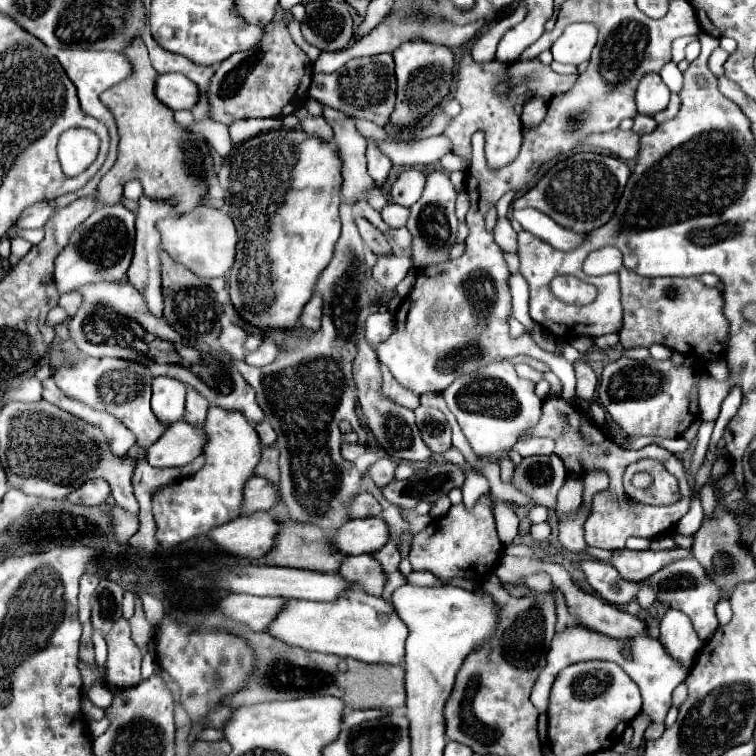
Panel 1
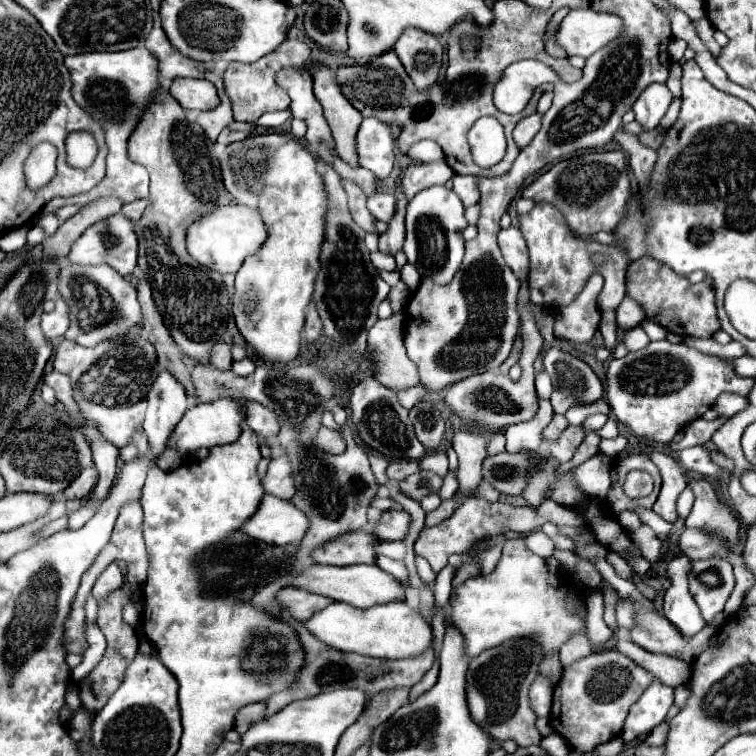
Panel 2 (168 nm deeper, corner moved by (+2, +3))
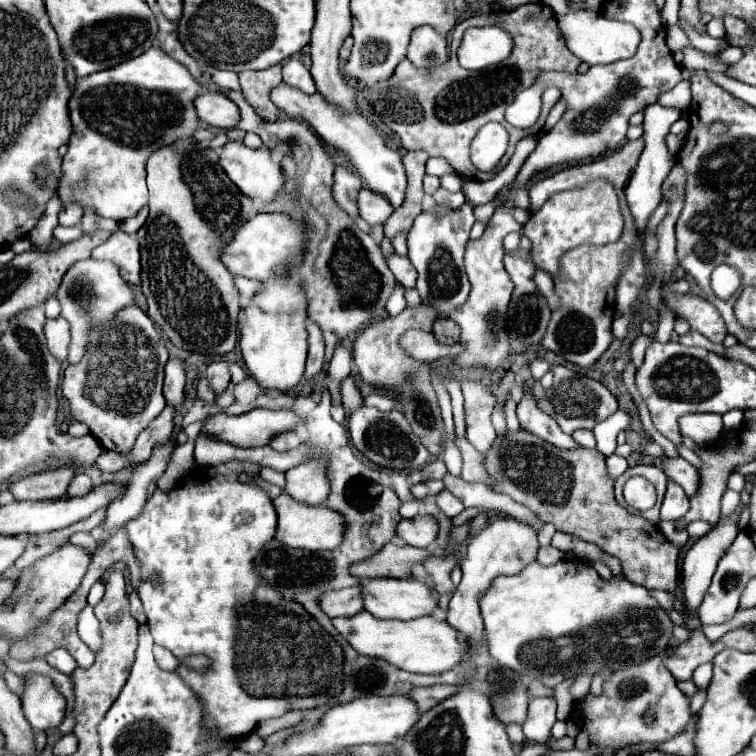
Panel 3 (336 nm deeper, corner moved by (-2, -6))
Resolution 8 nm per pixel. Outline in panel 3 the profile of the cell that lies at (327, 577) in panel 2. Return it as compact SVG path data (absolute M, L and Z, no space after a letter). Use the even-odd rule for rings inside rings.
M364 579L360 581L362 587L362 603L364 609L378 617L378 619L402 619L410 621L416 617L430 615L432 609L436 607L436 601L430 597L430 589L420 583L420 581L410 581L410 579Z

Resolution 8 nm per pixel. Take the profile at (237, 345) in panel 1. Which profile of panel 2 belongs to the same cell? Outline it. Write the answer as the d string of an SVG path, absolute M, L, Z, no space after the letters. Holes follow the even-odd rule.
M218 342L218 344L214 344L212 354L210 354L210 366L218 368L218 370L230 370L230 366L232 366L230 350L232 350L232 346L226 344L226 342Z

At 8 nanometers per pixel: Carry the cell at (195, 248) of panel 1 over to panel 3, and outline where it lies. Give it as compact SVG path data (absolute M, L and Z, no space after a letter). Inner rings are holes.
M260 213L248 219L230 239L230 243L220 247L220 261L224 267L234 275L242 275L248 279L264 281L272 267L276 265L292 265L300 259L304 249L304 229L302 225L294 223L284 213Z

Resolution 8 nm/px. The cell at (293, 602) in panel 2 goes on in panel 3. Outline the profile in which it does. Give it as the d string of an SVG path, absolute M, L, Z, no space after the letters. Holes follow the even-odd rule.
M348 587L340 591L326 591L318 599L320 609L330 617L352 617L362 611L362 599L360 599L360 587Z

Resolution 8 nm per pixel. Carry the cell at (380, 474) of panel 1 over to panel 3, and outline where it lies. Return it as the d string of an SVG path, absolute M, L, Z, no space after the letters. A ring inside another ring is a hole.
M436 459L436 461L432 461L432 463L428 463L424 469L420 469L420 471L414 471L414 473L410 473L410 477L408 477L408 481L414 485L414 483L422 483L422 481L430 481L430 479L442 479L444 475L442 475L442 471L446 473L446 465L442 463L442 459Z

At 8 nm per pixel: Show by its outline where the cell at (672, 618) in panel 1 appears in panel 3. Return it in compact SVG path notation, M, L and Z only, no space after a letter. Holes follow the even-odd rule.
M742 491L742 501L738 505L738 509L726 517L718 527L714 527L708 535L700 537L688 551L686 551L686 557L682 561L682 575L680 575L680 589L682 589L682 595L684 595L684 603L686 603L686 609L688 609L688 615L694 617L700 603L702 603L702 597L706 593L706 589L710 587L710 579L714 575L714 569L720 561L720 557L724 555L724 551L732 545L734 537L738 535L738 515L742 509L748 507L748 491Z

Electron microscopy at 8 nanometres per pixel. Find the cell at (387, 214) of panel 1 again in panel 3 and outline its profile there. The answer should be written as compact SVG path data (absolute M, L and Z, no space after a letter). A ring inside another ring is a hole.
M362 189L358 195L358 209L360 217L366 219L370 225L384 225L386 219L394 213L390 201L370 189Z

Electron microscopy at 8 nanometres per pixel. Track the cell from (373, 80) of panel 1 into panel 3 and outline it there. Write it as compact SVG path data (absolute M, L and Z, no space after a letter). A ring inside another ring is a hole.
M528 3L512 11L494 11L488 15L480 15L480 27L496 25L510 33L514 41L514 49L508 59L504 59L500 65L484 71L466 71L456 61L456 49L458 39L450 45L450 59L434 69L418 69L410 65L408 59L400 61L394 75L386 81L378 81L372 87L360 89L360 97L372 107L372 111L380 117L384 125L388 125L402 141L402 147L406 151L426 151L430 157L442 157L446 159L456 173L462 177L474 179L474 181L488 181L496 172L504 168L514 153L516 143L526 137L540 133L544 129L544 121L548 115L548 109L556 99L560 99L560 91L550 87L544 97L544 107L538 123L530 129L516 129L512 125L506 125L504 109L508 103L526 87L534 83L538 73L542 71L566 71L574 73L580 65L580 59L574 57L558 33L558 21L554 11L548 5L542 3ZM488 121L496 121L506 127L509 134L508 149L501 162L491 172L482 172L474 169L470 163L470 141L476 135L476 131L486 125Z

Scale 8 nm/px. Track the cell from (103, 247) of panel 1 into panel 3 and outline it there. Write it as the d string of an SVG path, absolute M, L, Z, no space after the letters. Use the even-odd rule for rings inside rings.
M118 229L92 251L92 259L112 261L126 283L140 285L140 247L136 237Z

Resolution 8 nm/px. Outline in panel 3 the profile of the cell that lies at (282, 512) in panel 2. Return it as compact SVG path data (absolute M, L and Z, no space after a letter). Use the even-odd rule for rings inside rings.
M282 493L280 497L274 499L274 507L276 507L276 515L278 515L278 529L274 539L286 547L292 549L306 549L306 551L322 551L322 549L336 549L342 541L342 529L344 529L344 521L342 517L338 517L338 513L318 505L302 505L294 499L290 499L286 493Z

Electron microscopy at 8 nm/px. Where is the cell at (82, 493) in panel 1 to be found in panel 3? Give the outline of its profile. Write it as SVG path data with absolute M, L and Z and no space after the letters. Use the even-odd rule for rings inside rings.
M78 473L78 475L74 477L74 481L70 483L70 487L68 487L68 495L70 495L70 497L84 497L84 495L88 495L92 489L94 489L92 479L90 479L86 473Z

